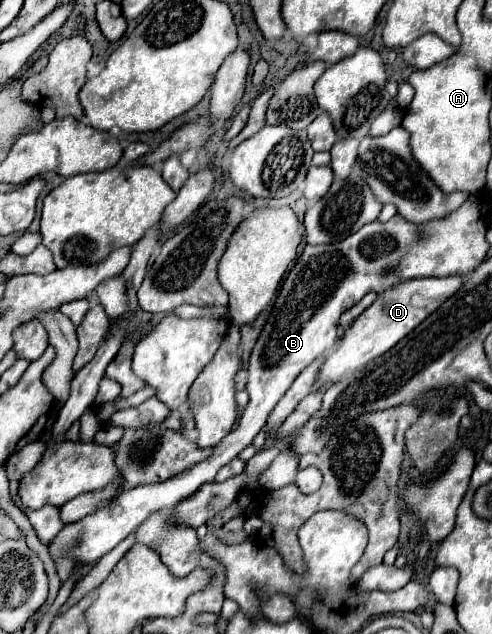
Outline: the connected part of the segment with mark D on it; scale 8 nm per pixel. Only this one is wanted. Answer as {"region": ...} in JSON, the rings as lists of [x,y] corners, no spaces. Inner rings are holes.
{"region":[[[458,274],[452,278],[418,278],[414,282],[402,282],[400,286],[394,286],[388,292],[380,294],[378,300],[368,310],[364,310],[358,316],[358,320],[344,332],[344,338],[340,340],[336,352],[326,358],[314,388],[330,386],[344,374],[356,372],[370,360],[388,352],[404,336],[408,336],[420,322],[424,322],[428,314],[436,312],[440,304],[444,304],[452,294],[456,294],[456,290],[460,290],[460,282],[464,282],[464,276]]]}

